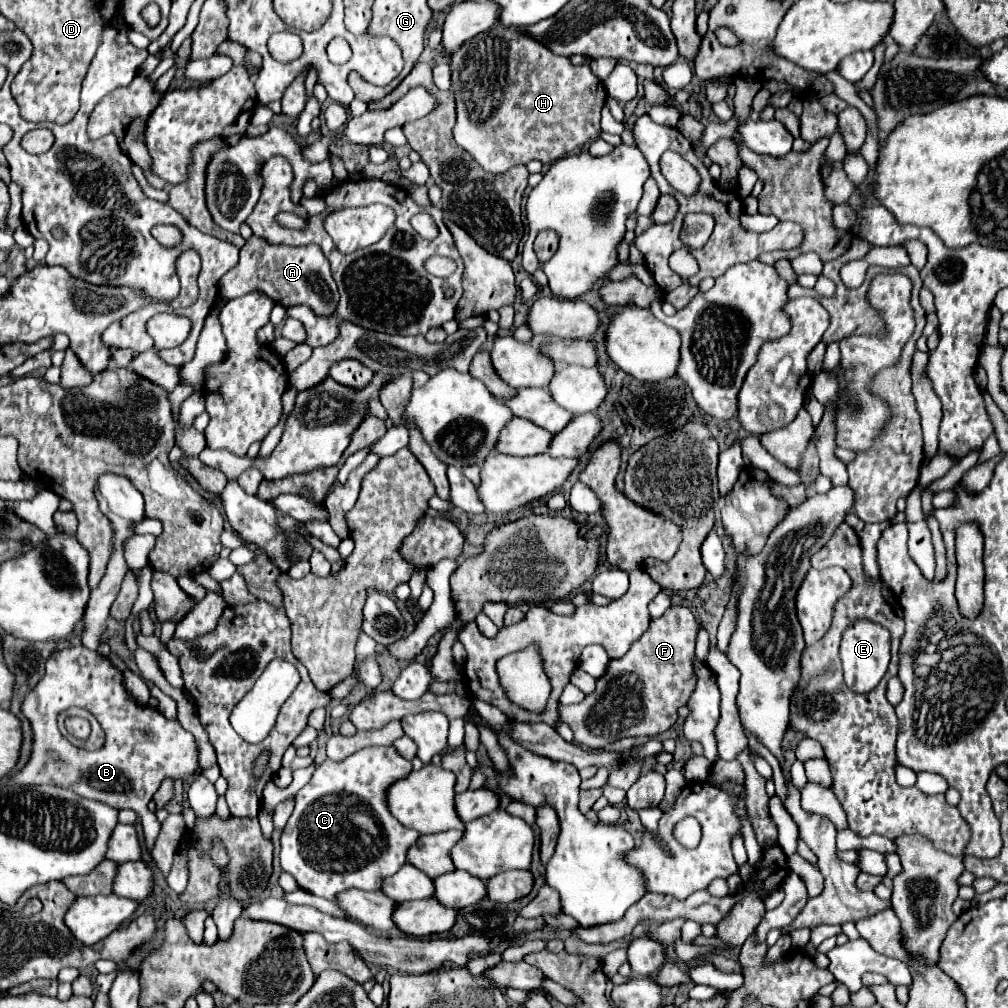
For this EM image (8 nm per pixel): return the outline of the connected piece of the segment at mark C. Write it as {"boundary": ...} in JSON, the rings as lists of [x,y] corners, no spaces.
{"boundary":[[[370,746],[370,748],[362,748],[360,752],[354,752],[352,756],[348,756],[346,760],[342,762],[334,762],[334,760],[324,760],[318,770],[312,774],[310,782],[296,794],[296,804],[294,804],[294,812],[282,832],[282,838],[280,838],[280,864],[282,864],[282,870],[292,874],[296,878],[296,882],[306,888],[310,894],[314,896],[320,896],[320,898],[326,898],[326,900],[332,900],[336,902],[336,896],[344,890],[350,890],[350,888],[360,888],[360,890],[380,890],[382,886],[382,880],[396,874],[404,864],[406,864],[406,852],[412,844],[416,844],[416,840],[420,838],[420,832],[412,830],[412,828],[406,828],[404,824],[400,824],[388,810],[388,804],[386,804],[386,794],[388,794],[388,788],[396,782],[396,780],[402,780],[406,778],[408,774],[412,772],[412,764],[408,760],[404,760],[394,746]]]}

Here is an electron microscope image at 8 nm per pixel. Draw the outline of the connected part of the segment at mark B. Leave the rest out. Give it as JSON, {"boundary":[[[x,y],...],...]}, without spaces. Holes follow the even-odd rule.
{"boundary":[[[84,646],[56,650],[48,658],[42,680],[28,692],[26,700],[22,702],[22,712],[34,728],[34,748],[32,748],[32,758],[26,764],[26,768],[14,774],[12,780],[16,780],[18,784],[52,784],[52,786],[68,788],[84,798],[112,804],[112,808],[132,808],[142,818],[144,840],[146,840],[148,850],[152,850],[152,844],[160,832],[160,822],[156,820],[154,812],[148,810],[148,802],[152,800],[152,796],[156,794],[156,790],[160,788],[166,776],[186,778],[196,772],[198,752],[196,752],[194,736],[186,732],[178,720],[168,720],[156,708],[138,704],[124,688],[122,672],[110,662],[110,658],[100,656],[98,652],[90,652]],[[70,706],[82,706],[94,714],[94,718],[98,720],[106,735],[104,746],[100,750],[88,752],[84,748],[76,748],[58,732],[56,718],[62,710]]]}

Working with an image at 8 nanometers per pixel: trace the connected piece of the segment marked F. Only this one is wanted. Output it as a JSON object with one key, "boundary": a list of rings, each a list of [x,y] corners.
{"boundary":[[[670,606],[660,618],[650,620],[650,628],[642,634],[642,638],[632,644],[626,656],[610,662],[608,672],[596,682],[596,690],[586,696],[584,702],[574,706],[560,706],[560,716],[566,724],[570,724],[574,740],[588,748],[604,748],[606,744],[626,736],[656,736],[670,730],[678,720],[678,708],[688,704],[696,688],[694,644],[698,630],[698,620],[684,606]]]}

